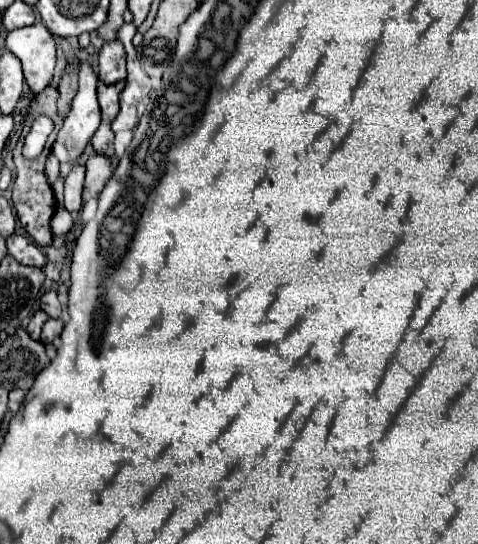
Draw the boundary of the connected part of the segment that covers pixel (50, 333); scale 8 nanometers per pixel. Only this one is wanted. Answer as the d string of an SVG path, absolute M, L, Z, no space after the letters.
M48 319L42 327L42 343L54 343L56 337L62 333L62 319Z

